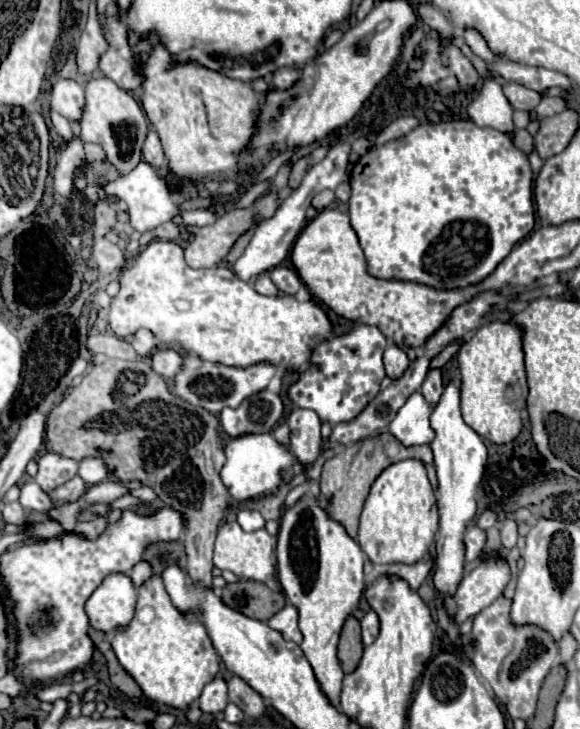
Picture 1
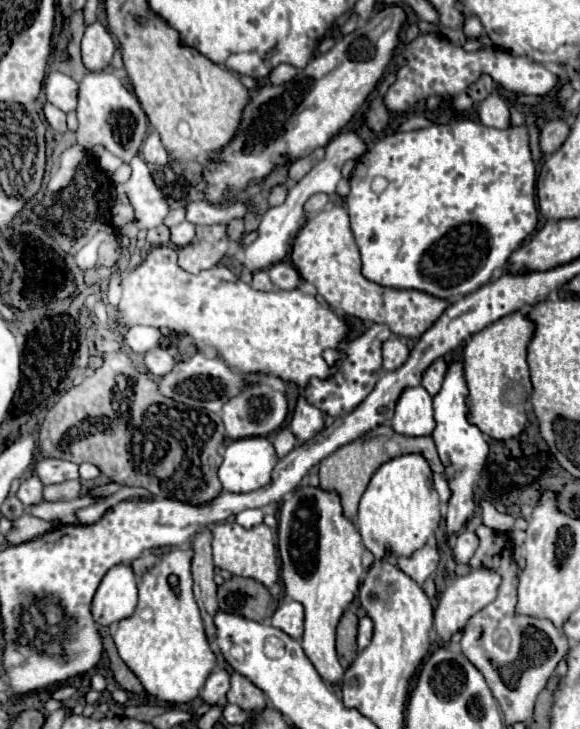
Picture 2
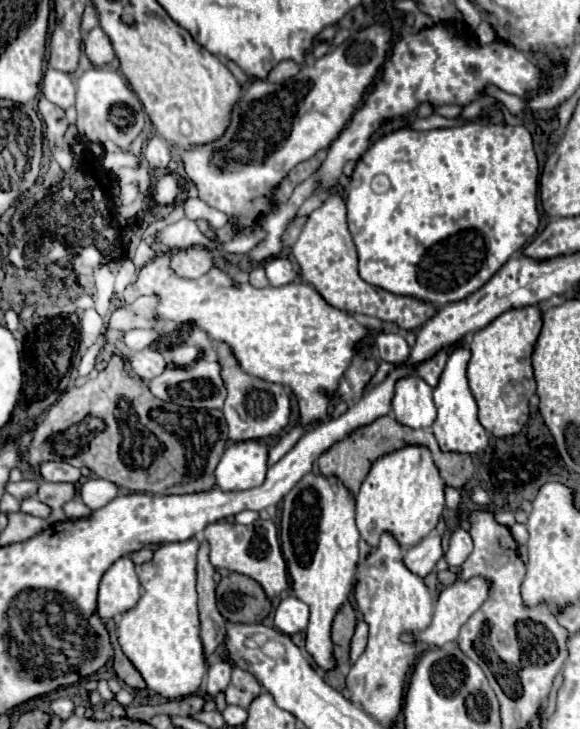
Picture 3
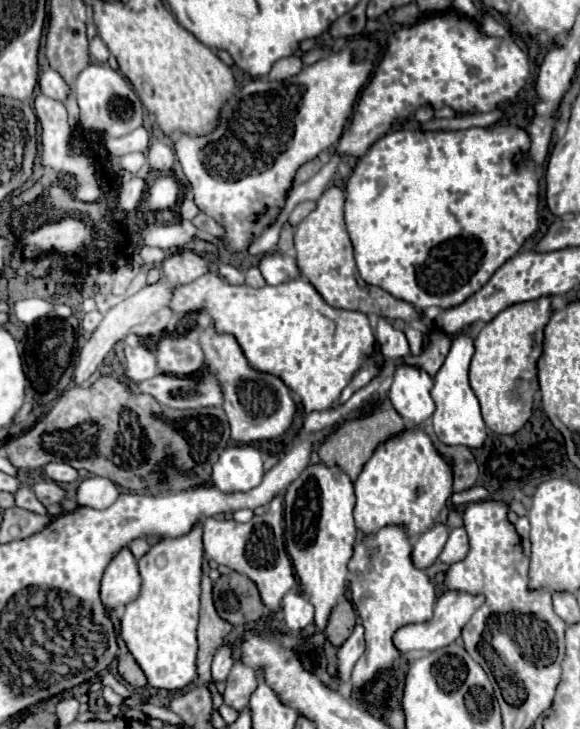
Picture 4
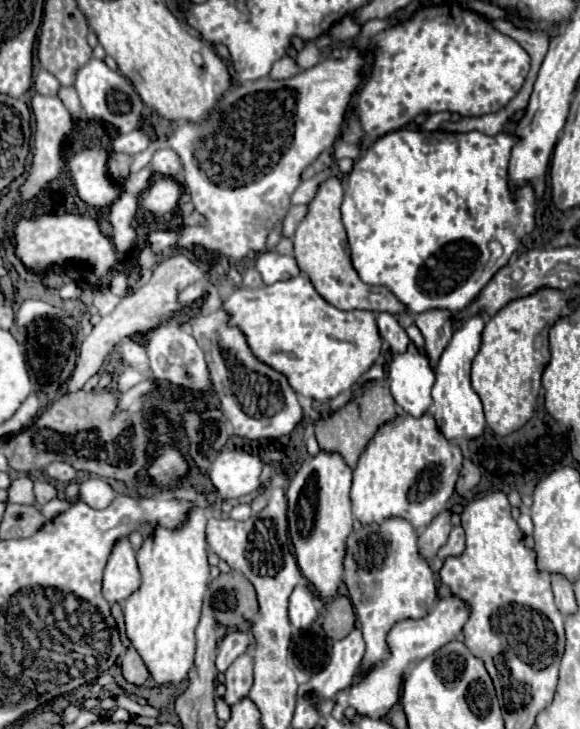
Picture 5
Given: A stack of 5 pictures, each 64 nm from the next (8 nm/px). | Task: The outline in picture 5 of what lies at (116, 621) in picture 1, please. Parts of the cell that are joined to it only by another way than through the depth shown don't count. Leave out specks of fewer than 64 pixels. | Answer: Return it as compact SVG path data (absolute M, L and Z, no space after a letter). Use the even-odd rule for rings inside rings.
M120 538L110 554L104 570L104 598L108 602L126 600L140 584L140 574L136 566L136 552L128 538Z

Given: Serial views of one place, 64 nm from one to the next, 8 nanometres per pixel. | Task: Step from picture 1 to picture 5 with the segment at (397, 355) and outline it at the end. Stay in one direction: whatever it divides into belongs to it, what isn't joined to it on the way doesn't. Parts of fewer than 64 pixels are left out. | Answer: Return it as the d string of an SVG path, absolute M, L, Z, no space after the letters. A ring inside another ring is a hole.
M380 312L376 322L378 322L380 336L382 336L382 340L386 342L386 346L390 348L390 352L392 352L392 354L404 352L406 346L410 344L410 338L408 338L406 330L400 326L400 322L396 320L396 316L390 314L390 312Z

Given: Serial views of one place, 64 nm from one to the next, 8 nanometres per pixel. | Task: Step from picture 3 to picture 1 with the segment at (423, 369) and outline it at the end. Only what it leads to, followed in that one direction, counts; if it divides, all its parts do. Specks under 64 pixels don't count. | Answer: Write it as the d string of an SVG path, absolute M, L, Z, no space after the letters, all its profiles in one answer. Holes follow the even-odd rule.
M432 368L420 388L420 392L424 394L424 398L434 406L440 400L440 394L444 390L444 382L442 382L442 370L440 368Z

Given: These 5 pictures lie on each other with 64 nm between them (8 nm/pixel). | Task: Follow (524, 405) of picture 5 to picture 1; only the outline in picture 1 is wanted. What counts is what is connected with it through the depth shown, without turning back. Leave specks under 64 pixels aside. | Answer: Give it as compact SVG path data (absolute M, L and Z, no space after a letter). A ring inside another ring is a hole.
M508 318L496 320L480 326L458 352L458 362L462 370L460 390L464 422L494 444L512 442L522 430L520 412L528 396L522 334L524 330L520 328L520 324Z

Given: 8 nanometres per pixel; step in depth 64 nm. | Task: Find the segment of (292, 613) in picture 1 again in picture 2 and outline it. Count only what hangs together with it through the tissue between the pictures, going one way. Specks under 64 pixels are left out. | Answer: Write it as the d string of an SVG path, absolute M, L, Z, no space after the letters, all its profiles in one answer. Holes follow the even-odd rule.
M286 598L272 616L272 626L280 628L288 636L300 640L304 632L304 606L296 600Z

